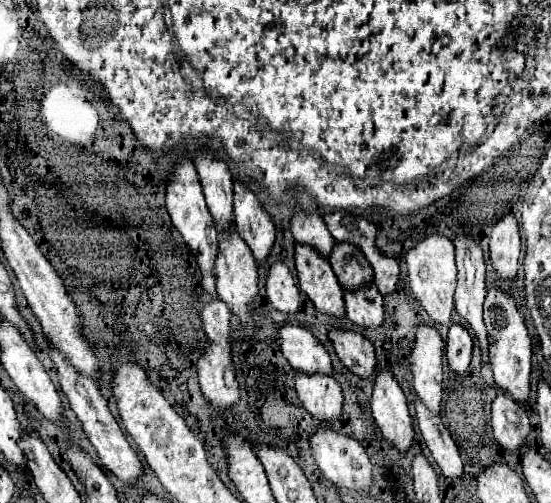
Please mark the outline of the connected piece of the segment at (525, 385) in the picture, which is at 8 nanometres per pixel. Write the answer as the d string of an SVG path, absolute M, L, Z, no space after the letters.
M491 287L483 305L483 319L489 331L489 359L495 383L509 391L509 395L519 403L519 407L527 407L527 399L531 393L531 339L527 327L515 307L515 301L501 291L499 287Z

